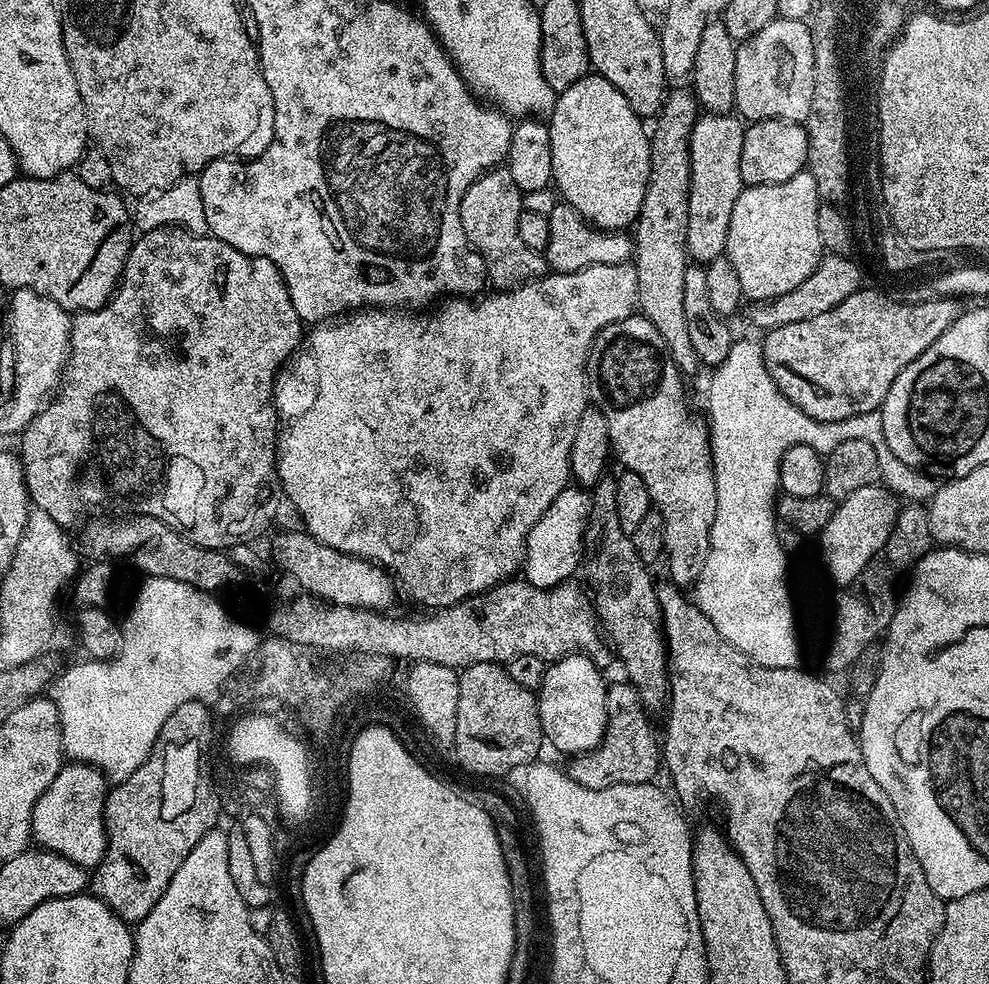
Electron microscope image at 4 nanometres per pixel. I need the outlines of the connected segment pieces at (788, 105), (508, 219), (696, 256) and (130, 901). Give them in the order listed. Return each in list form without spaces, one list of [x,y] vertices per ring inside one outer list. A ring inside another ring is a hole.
[[[771,20],[758,34],[743,41],[736,49],[734,90],[737,109],[744,108],[743,119],[758,120],[808,119],[811,98],[814,96],[815,54],[814,38],[793,20]],[[752,76],[752,80],[748,80]]]
[[[497,167],[494,176],[497,176],[497,180],[488,180],[492,178],[487,175],[479,176],[476,183],[469,186],[464,201],[460,204],[460,217],[468,247],[485,262],[487,283],[493,289],[507,290],[545,275],[546,260],[541,253],[524,245],[518,234],[518,218],[522,211],[522,193],[519,186],[509,178],[507,167]]]
[[[727,112],[701,115],[690,134],[690,194],[688,195],[688,225],[686,242],[693,261],[707,262],[725,255],[728,247],[730,214],[741,188],[742,142],[745,125]]]
[[[182,702],[162,726],[152,747],[152,755],[130,778],[119,781],[104,798],[104,827],[108,829],[108,849],[90,876],[91,895],[108,905],[115,916],[135,926],[154,910],[158,898],[168,889],[170,878],[182,866],[186,854],[217,827],[216,819],[222,815],[221,798],[214,783],[214,774],[208,769],[207,755],[208,716],[204,708],[193,702]]]

